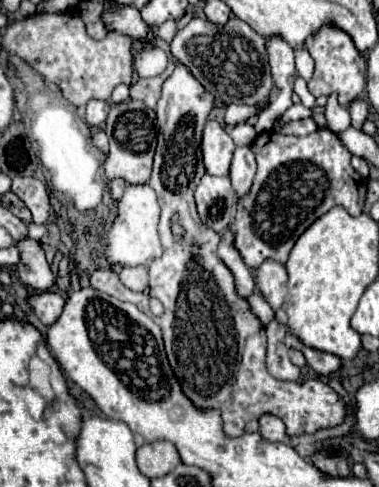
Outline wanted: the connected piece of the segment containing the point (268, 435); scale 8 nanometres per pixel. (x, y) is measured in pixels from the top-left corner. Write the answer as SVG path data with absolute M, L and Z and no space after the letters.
M262 415L258 421L260 421L260 435L266 441L286 441L286 427L276 415Z

